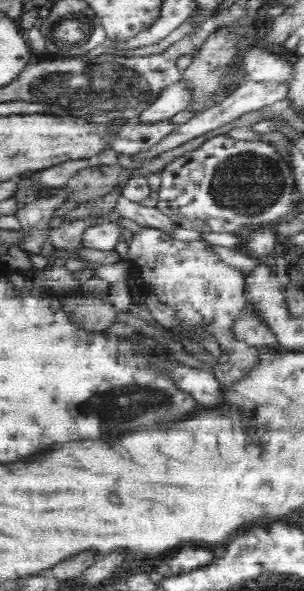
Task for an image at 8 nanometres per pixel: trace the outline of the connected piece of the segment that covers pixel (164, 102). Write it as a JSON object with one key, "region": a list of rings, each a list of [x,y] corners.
{"region":[[[180,83],[164,91],[146,110],[138,112],[133,118],[137,123],[149,127],[166,122],[179,112],[188,108],[188,91]]]}

